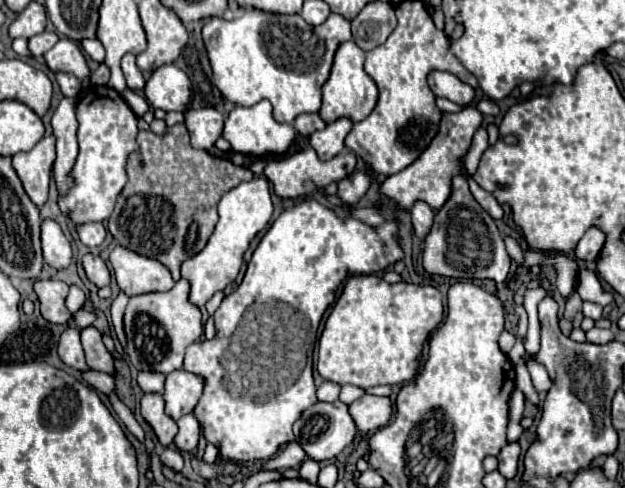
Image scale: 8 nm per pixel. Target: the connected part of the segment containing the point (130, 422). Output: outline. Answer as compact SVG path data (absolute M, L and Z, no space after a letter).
M110 393L108 395L108 399L110 399L110 403L112 403L112 407L116 412L119 419L123 422L123 424L127 427L127 429L141 442L145 442L145 433L137 420L135 419L132 411L124 405L121 400L118 398L116 393Z

